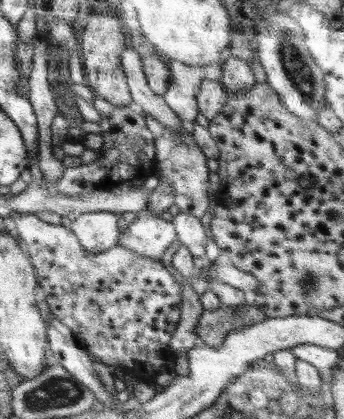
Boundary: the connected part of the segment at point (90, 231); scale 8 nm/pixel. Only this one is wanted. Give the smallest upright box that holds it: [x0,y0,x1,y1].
[70,211,121,254]

